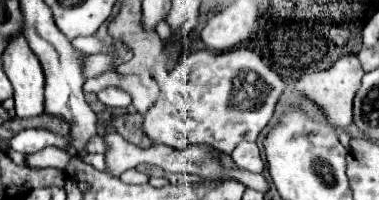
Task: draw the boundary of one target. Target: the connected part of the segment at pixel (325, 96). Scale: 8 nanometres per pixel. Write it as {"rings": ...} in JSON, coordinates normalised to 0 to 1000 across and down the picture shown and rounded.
{"rings":[[[918,265],[902,275],[871,345],[860,355],[828,355],[828,365],[807,365],[786,415],[781,415],[781,465],[797,465],[807,485],[818,485],[823,505],[834,505],[834,525],[855,555],[855,575],[865,585],[865,605],[881,635],[918,635],[929,615],[929,505],[934,475],[950,435],[955,405],[955,325],[945,295],[945,265]]]}

